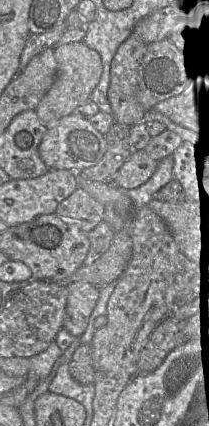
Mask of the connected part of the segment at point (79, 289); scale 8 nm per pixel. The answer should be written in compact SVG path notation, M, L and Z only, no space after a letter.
M84 281L72 282L67 286L67 304L63 327L75 336L81 336L88 325L100 295L100 288Z

